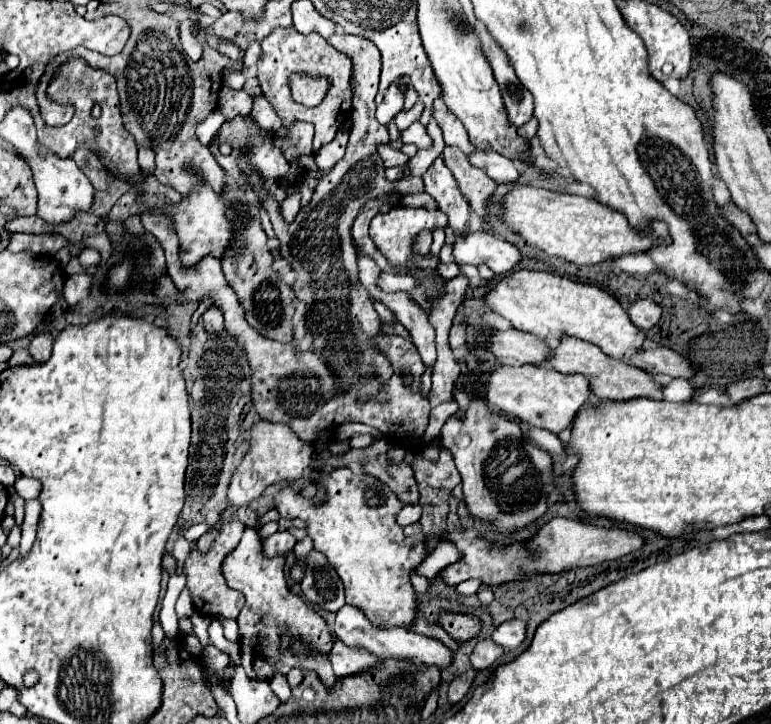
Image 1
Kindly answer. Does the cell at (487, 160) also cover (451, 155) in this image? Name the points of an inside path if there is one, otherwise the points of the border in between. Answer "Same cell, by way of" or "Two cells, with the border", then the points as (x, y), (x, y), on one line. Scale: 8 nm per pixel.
Two cells, with the border (468, 154), (469, 163), (483, 169), (496, 184)

